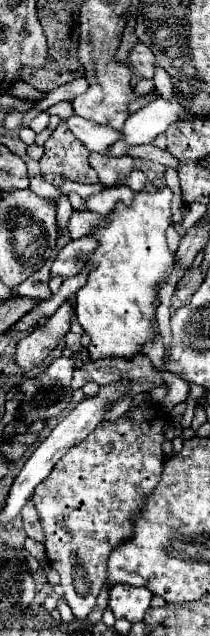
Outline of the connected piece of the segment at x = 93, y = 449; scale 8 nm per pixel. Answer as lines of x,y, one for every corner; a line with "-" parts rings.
161,406
149,408
133,408
125,416
115,422
101,422
87,440
71,448
51,470
47,480
43,480
33,494
33,502
39,510
43,532
45,532
45,548
49,564
59,572
61,586
65,590
65,600
75,616
75,620
85,620
95,608
99,590
107,582
107,560
111,552
131,540
133,518
145,508
147,496
155,490
161,480
165,456
161,444
165,440
163,428
167,424
167,414

